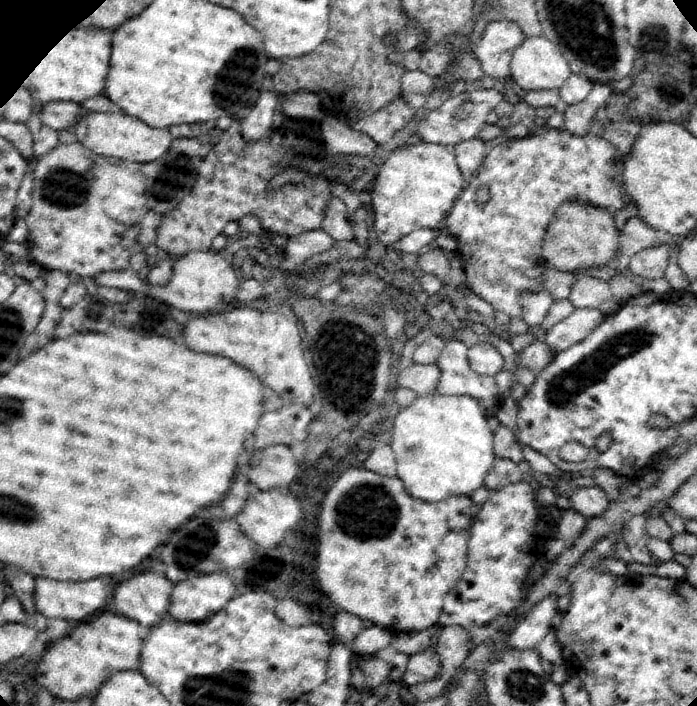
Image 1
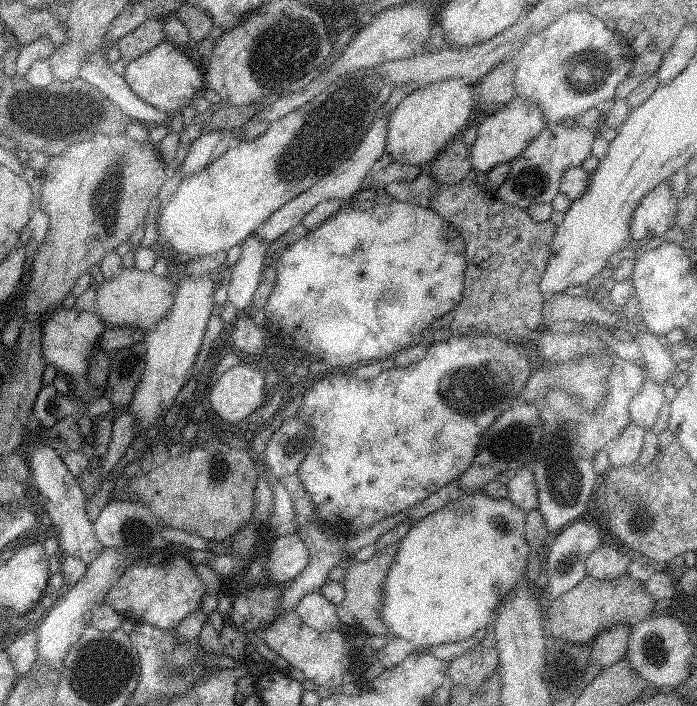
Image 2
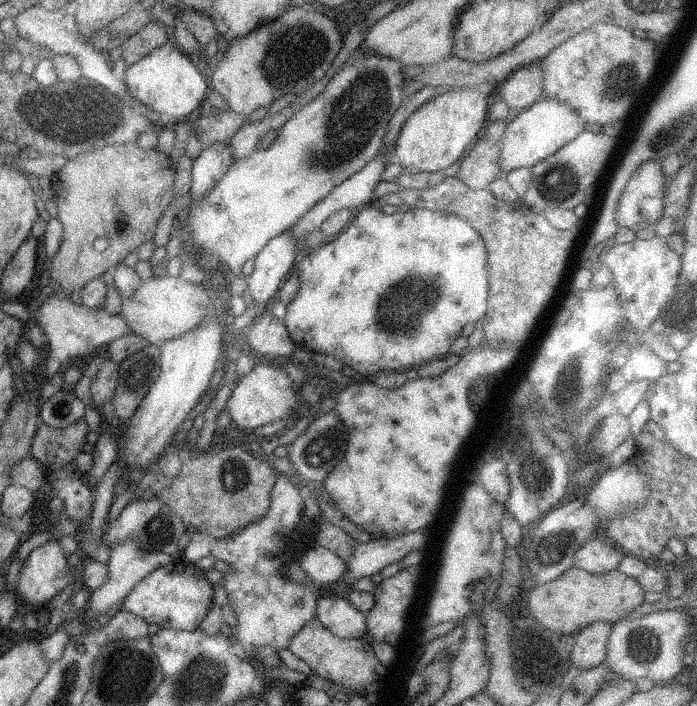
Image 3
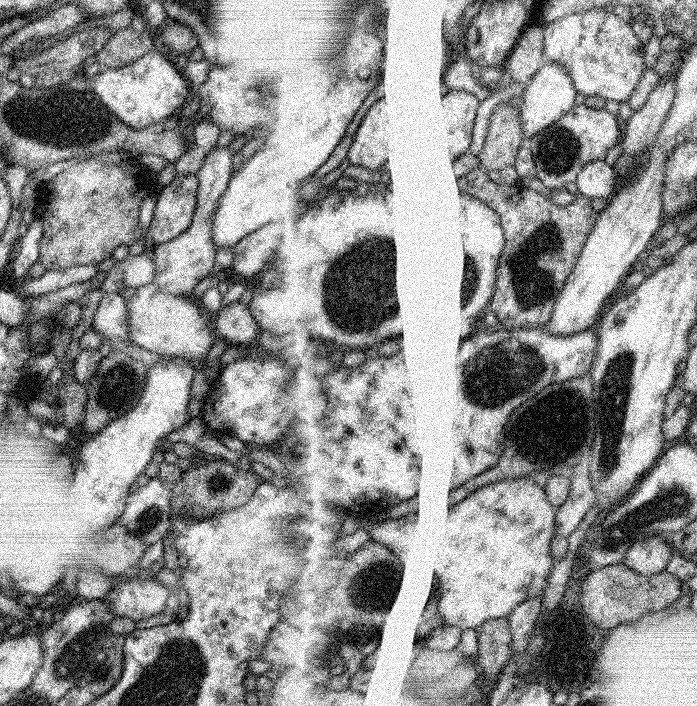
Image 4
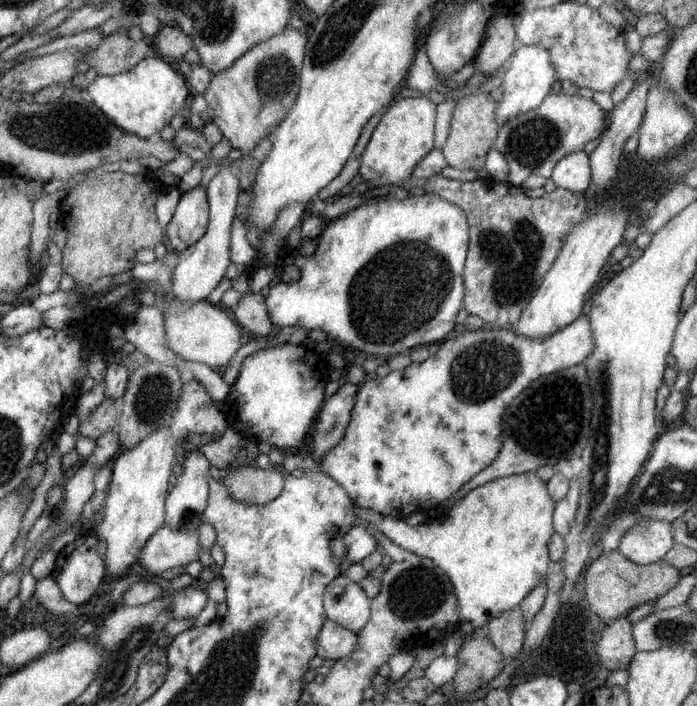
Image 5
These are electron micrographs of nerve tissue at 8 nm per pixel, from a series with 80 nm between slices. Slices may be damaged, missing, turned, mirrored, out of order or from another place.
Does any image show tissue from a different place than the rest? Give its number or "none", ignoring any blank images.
1

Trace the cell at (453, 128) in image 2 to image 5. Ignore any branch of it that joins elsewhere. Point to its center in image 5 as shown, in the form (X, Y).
(405, 137)

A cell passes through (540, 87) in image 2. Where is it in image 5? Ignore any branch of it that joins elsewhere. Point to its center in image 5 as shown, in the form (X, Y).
(585, 48)

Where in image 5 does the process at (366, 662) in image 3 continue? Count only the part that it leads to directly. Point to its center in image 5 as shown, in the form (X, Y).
(334, 643)

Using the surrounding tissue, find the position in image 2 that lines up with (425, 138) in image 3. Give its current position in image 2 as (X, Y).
(410, 132)

